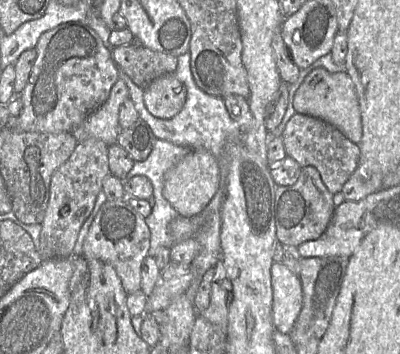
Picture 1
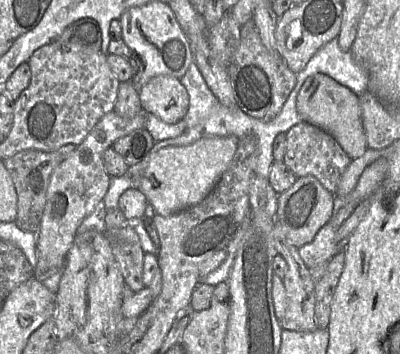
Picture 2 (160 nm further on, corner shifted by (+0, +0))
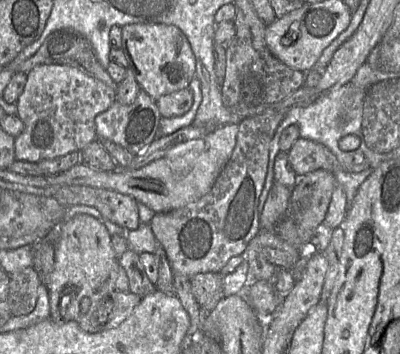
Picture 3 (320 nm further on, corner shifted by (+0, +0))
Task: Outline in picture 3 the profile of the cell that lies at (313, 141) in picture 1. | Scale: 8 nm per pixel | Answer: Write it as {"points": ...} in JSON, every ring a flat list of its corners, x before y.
{"points":[[300,137,288,151,289,163,298,176,323,169,334,174,337,158,323,144]]}

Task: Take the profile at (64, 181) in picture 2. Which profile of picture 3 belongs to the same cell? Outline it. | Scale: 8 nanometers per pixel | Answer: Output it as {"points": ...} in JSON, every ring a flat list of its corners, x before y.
{"points":[[140,89,132,104,124,105,116,100,106,111,95,117,96,135,98,139,107,139,137,155,156,139,161,117,155,101]]}

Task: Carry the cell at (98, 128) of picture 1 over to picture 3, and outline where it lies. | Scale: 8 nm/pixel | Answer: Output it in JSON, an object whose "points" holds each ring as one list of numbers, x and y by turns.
{"points":[[128,24,122,28,122,46,130,68,141,89,154,101,159,97,188,88,195,76,196,62,183,32,174,25]]}

